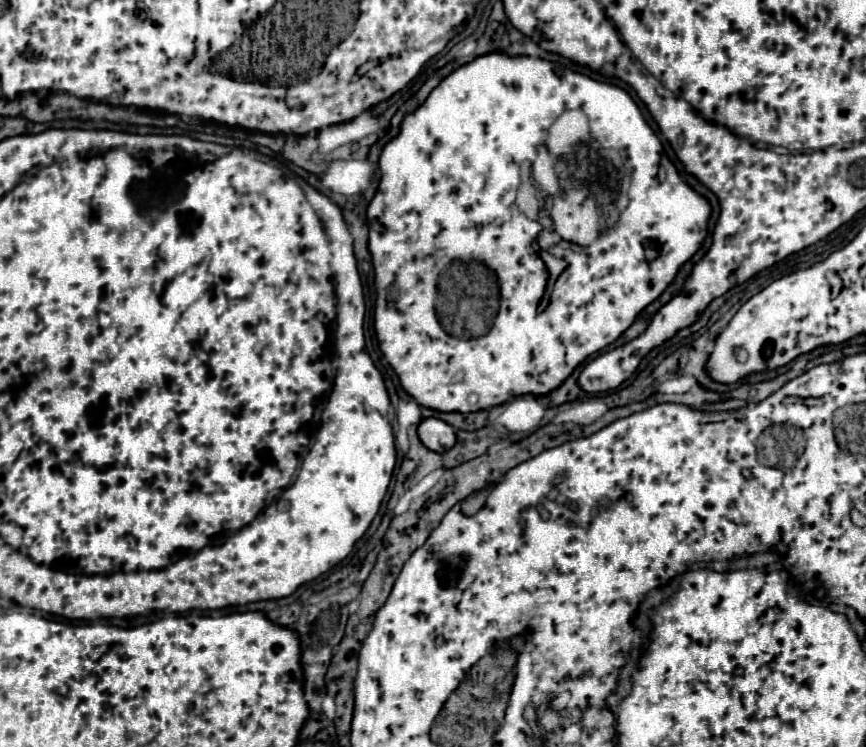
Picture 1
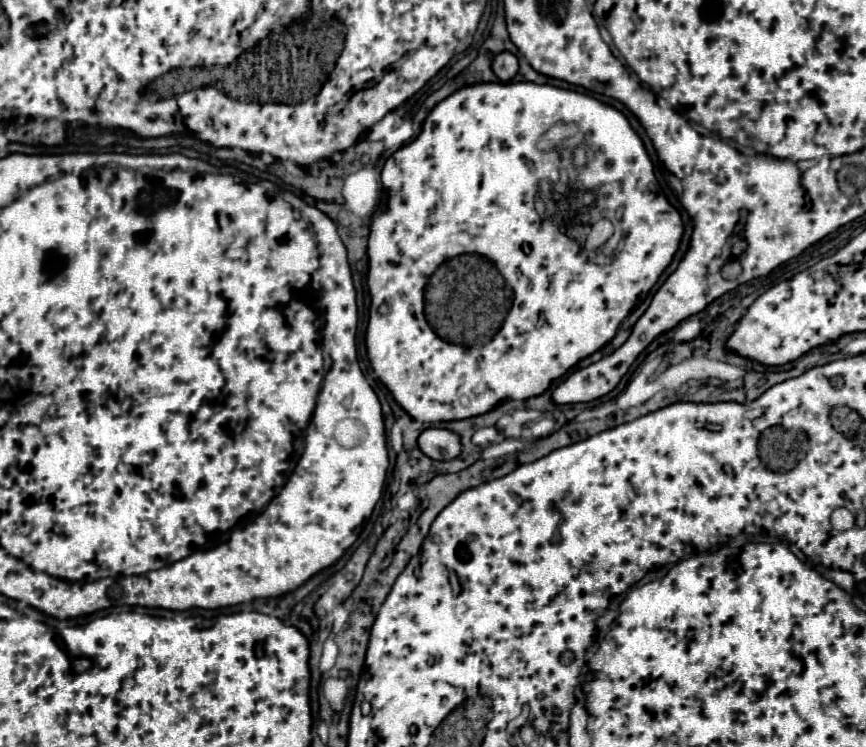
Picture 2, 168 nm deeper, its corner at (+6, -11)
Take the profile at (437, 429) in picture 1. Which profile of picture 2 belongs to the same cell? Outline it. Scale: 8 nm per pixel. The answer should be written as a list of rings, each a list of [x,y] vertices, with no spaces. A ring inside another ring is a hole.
[[[427,428],[419,436],[419,448],[433,460],[453,460],[461,454],[461,438],[447,428]]]

